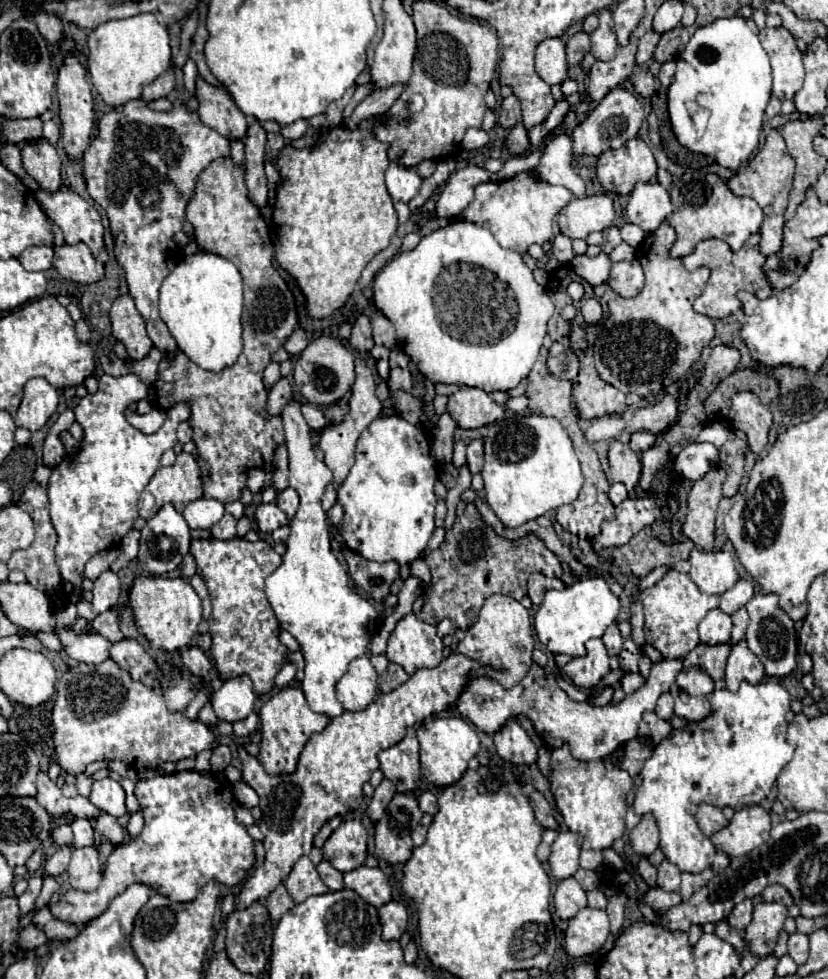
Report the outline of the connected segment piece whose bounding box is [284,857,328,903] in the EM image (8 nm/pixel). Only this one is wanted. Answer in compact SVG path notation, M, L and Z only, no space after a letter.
M300 857L296 861L296 865L292 867L292 873L284 881L284 885L290 893L290 897L294 899L294 903L302 903L304 899L308 899L312 895L328 893L328 887L322 883L316 867L312 865L312 861L308 857Z

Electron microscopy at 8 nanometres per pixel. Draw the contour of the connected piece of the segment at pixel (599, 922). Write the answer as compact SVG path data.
M584 907L576 917L568 921L564 947L570 957L594 955L602 949L610 933L610 921L606 911Z

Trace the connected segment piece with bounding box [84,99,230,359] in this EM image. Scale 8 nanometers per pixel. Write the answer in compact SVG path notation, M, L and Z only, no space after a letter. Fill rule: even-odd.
M144 99L128 101L128 105L122 105L120 109L112 109L106 115L102 115L98 121L98 135L84 153L84 179L86 179L88 193L106 211L110 219L116 261L126 271L128 289L136 303L138 313L146 321L148 337L166 359L172 359L178 351L178 345L172 339L168 327L158 317L158 289L162 281L168 277L168 273L182 259L182 253L172 241L172 235L180 231L186 221L184 209L186 209L188 197L192 195L192 189L200 171L208 167L214 159L228 157L228 155L230 155L228 137L206 127L198 119L198 113L190 113L186 105L176 105L168 113L154 111L148 107Z

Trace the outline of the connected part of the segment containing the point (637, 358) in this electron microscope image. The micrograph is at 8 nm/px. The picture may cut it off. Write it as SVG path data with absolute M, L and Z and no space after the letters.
M664 221L656 233L646 235L636 247L636 257L646 273L646 285L636 297L618 297L606 283L594 287L594 295L606 307L602 333L598 333L594 341L596 371L602 381L622 393L636 393L642 399L648 399L678 381L714 337L712 319L698 315L692 309L694 299L702 293L710 277L710 269L702 267L688 271L682 265L682 259L672 259L668 251L674 241L676 233Z

